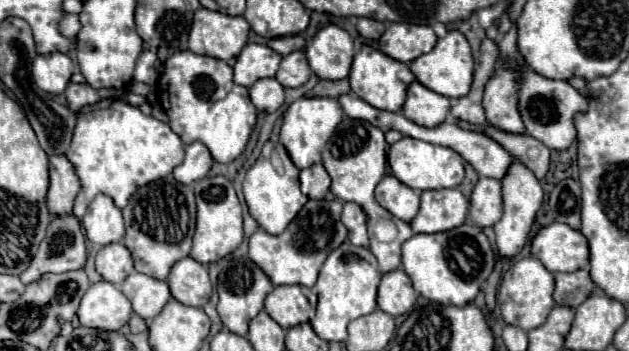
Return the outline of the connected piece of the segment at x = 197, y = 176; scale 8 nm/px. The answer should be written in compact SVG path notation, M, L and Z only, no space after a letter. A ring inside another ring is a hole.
M193 142L185 146L185 160L173 170L173 176L177 182L193 184L195 180L201 180L207 176L207 172L211 170L211 164L213 164L213 158L207 146L203 146L201 142Z

